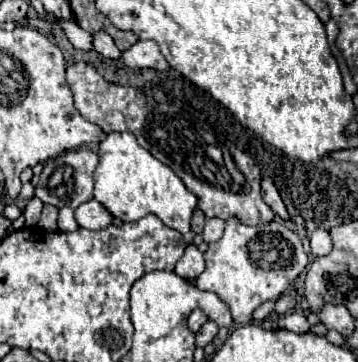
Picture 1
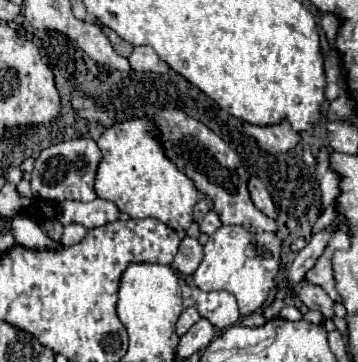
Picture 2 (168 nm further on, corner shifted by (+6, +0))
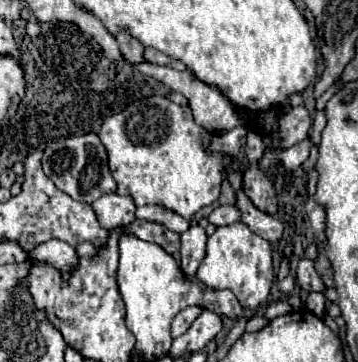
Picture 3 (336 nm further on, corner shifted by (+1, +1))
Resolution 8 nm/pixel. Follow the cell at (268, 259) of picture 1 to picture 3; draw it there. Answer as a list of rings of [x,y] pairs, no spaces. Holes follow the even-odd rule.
[[[242,221],[218,227],[214,235],[208,237],[206,243],[206,257],[198,267],[196,277],[212,289],[230,289],[238,301],[248,307],[256,309],[262,305],[270,293],[274,271],[272,271],[272,245],[262,237],[254,235],[248,225]]]

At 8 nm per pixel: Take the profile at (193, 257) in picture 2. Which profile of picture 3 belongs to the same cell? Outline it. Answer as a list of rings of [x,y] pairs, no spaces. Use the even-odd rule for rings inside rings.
[[[194,225],[186,233],[182,233],[180,237],[182,237],[182,247],[180,247],[182,271],[188,277],[194,277],[198,265],[206,257],[206,239],[208,239],[208,235],[200,225]]]

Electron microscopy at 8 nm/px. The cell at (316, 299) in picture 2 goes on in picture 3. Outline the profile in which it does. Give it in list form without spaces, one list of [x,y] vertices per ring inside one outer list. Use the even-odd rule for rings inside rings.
[[[300,259],[298,269],[296,269],[296,281],[298,281],[298,285],[300,285],[306,293],[312,293],[312,291],[324,293],[324,291],[326,291],[320,275],[318,275],[316,269],[314,269],[314,261]]]

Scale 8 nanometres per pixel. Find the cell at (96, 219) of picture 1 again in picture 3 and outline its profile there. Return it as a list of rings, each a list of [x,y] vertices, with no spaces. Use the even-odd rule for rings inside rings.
[[[118,193],[102,195],[92,203],[92,209],[104,229],[114,229],[114,227],[132,223],[136,219],[134,201],[130,197],[120,197]]]

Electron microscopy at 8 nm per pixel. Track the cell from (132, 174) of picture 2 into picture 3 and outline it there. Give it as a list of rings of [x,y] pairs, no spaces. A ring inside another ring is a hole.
[[[150,97],[144,103],[128,105],[118,115],[106,117],[98,135],[108,151],[110,173],[118,183],[116,193],[130,195],[138,207],[160,205],[190,221],[202,207],[218,199],[220,185],[224,179],[222,169],[228,165],[228,157],[212,155],[204,149],[204,143],[208,143],[210,133],[194,123],[188,107],[180,107],[172,103],[168,97]]]

